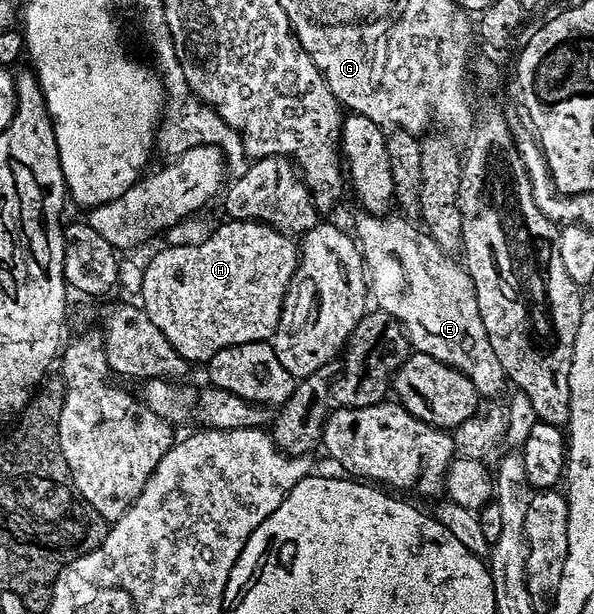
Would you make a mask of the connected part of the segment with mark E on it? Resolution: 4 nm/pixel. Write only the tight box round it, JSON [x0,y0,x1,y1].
[354,213,506,397]

